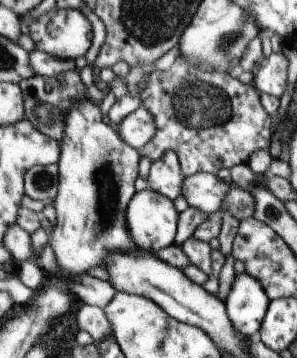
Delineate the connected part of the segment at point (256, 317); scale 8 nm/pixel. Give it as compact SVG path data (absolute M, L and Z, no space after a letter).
M245 272L237 274L224 300L234 330L244 338L255 337L270 301L255 278Z

